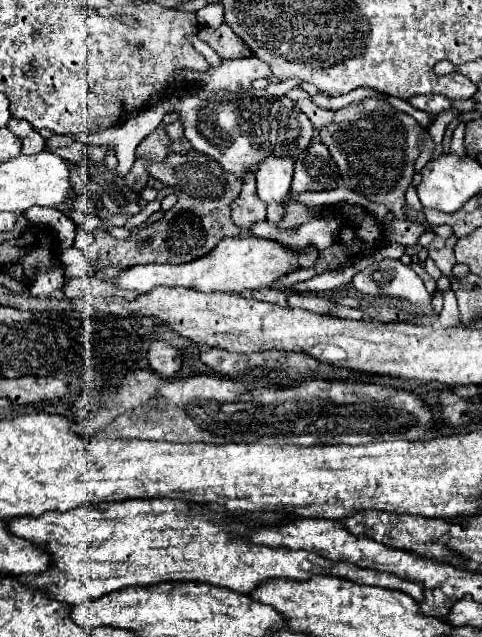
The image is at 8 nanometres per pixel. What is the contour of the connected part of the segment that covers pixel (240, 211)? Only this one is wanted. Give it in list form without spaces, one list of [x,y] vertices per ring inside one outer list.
[[[246,172],[242,192],[240,192],[238,200],[232,202],[232,220],[244,232],[248,232],[254,222],[266,220],[266,204],[256,196],[254,172]]]

